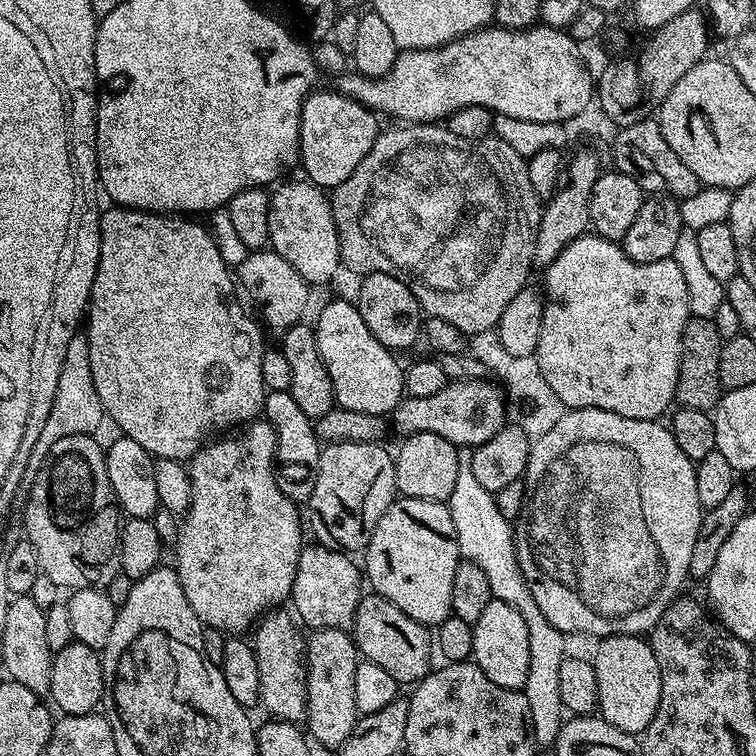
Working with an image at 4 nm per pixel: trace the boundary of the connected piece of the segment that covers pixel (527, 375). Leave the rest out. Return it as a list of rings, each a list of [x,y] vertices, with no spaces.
[[[495,329],[475,333],[470,340],[470,352],[486,365],[491,375],[496,374],[501,379],[498,380],[503,384],[507,397],[512,402],[514,400],[520,403],[516,423],[525,430],[529,439],[535,440],[546,434],[568,411],[562,400],[558,398],[558,394],[547,385],[546,378],[542,377],[536,356],[508,354]]]

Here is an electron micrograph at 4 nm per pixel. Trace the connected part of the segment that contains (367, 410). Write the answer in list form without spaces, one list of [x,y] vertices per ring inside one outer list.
[[[351,299],[330,301],[314,320],[314,327],[318,354],[322,354],[326,374],[330,374],[337,405],[346,410],[362,410],[362,414],[391,414],[406,396],[405,369],[396,361],[397,353],[370,334],[355,303]]]

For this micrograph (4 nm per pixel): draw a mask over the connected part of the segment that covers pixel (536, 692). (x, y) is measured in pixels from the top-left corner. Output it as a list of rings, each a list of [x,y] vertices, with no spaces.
[[[471,451],[460,452],[460,473],[454,481],[454,494],[450,494],[446,502],[454,518],[456,541],[461,557],[474,562],[474,566],[479,566],[486,573],[493,597],[506,602],[506,606],[514,606],[514,610],[518,610],[518,614],[522,614],[526,621],[526,630],[530,634],[530,674],[522,691],[530,706],[533,740],[540,746],[552,746],[566,719],[562,698],[558,694],[558,670],[562,670],[562,662],[569,651],[568,644],[564,641],[567,639],[565,633],[550,626],[550,622],[546,622],[546,614],[538,610],[538,602],[534,602],[534,594],[530,594],[530,586],[526,586],[526,578],[522,578],[522,570],[518,566],[513,521],[502,518],[495,495],[487,492],[474,479],[470,470],[471,461]]]

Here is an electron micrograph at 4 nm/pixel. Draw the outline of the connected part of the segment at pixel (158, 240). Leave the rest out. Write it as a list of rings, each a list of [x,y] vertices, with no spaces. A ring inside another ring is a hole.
[[[112,206],[100,217],[100,253],[98,254],[98,270],[94,274],[94,290],[90,294],[90,302],[88,303],[88,311],[86,313],[86,335],[88,337],[88,345],[90,346],[90,374],[94,374],[94,390],[98,390],[98,398],[104,407],[105,417],[109,421],[120,427],[119,431],[125,436],[129,436],[134,442],[138,442],[138,446],[142,446],[142,450],[146,450],[156,460],[179,460],[181,462],[191,461],[192,457],[209,443],[213,438],[219,437],[221,434],[227,433],[229,430],[235,429],[237,426],[243,426],[259,417],[264,406],[264,397],[266,389],[262,382],[262,358],[266,351],[266,343],[260,337],[261,325],[251,320],[244,313],[244,308],[238,301],[232,300],[232,284],[234,288],[234,276],[230,271],[226,262],[222,262],[222,254],[218,254],[218,246],[216,239],[212,237],[211,231],[207,227],[204,228],[200,224],[195,224],[192,218],[177,218],[172,214],[157,214],[155,212],[138,212],[135,208],[122,208]]]

